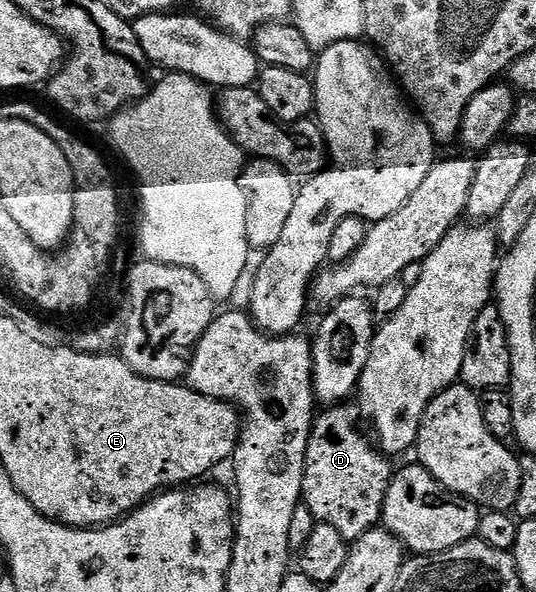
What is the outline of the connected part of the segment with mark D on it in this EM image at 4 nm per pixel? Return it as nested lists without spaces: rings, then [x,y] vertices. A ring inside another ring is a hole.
[[[350,403],[323,408],[315,416],[310,430],[306,474],[302,484],[302,501],[308,507],[308,511],[312,511],[315,522],[336,527],[336,531],[340,531],[340,535],[344,535],[348,543],[357,541],[360,535],[364,535],[381,522],[384,499],[392,476],[391,458],[383,453],[369,436],[366,438],[362,434],[358,421],[360,422],[359,410]]]

